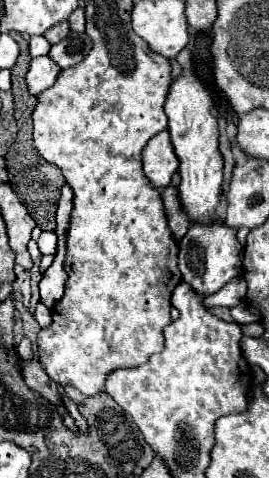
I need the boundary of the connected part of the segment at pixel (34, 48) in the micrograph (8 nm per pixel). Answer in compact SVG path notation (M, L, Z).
M35 35L35 37L29 39L29 53L31 53L31 57L47 55L49 49L51 49L51 45L47 43L47 39L43 35Z

